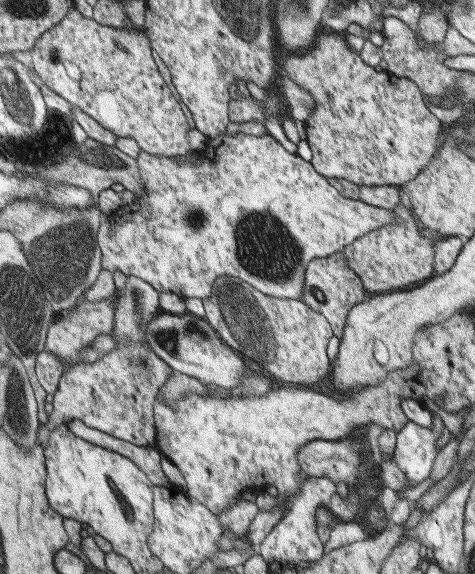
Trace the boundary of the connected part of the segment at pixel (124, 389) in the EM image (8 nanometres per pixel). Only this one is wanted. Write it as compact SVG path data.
M137 276L127 277L125 289L118 290L116 296L115 325L113 336L118 340L118 347L100 358L95 363L77 362L61 377L59 391L53 399L53 410L49 415L44 431L39 435L38 442L47 445L49 436L45 432L55 430L59 425L67 425L72 420L82 420L91 428L102 430L112 434L121 440L132 442L137 446L155 447L157 444L156 418L154 404L158 398L160 389L167 384L171 378L174 368L165 362L158 354L155 354L146 344L146 334L149 324L155 319L155 314L162 310L160 306L160 293L149 282Z

